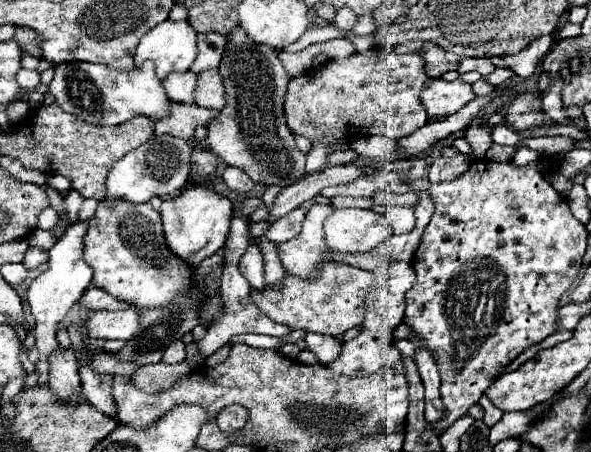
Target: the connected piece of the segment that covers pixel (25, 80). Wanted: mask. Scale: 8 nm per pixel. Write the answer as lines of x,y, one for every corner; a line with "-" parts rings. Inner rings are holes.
24,67
16,73
16,79
18,79
18,85
20,85
22,89
34,89
34,87
40,85
40,73
38,73
38,71
24,69

